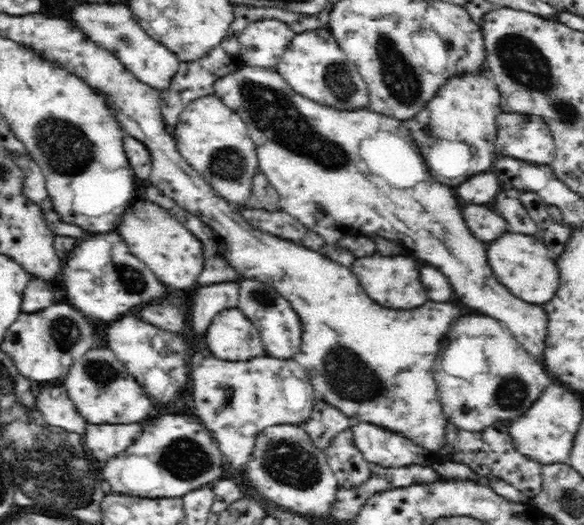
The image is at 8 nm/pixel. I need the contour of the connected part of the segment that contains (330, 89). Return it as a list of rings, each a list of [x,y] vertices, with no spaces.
[[[325,25],[316,31],[296,34],[296,39],[292,39],[292,47],[284,53],[276,71],[298,95],[314,101],[319,106],[354,111],[371,105],[368,86],[356,64],[346,57],[336,38]]]

